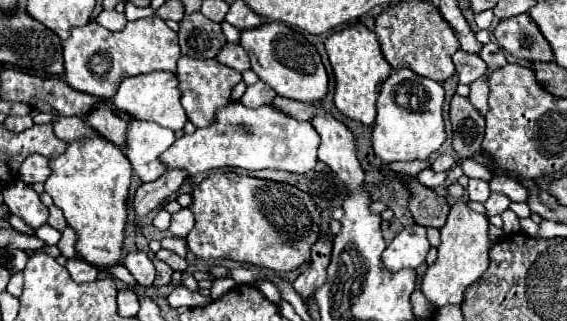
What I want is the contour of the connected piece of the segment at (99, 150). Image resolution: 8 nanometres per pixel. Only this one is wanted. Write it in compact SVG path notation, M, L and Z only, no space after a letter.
M42 101L30 103L36 111L52 115L54 133L68 143L66 153L50 159L50 177L44 183L44 191L54 199L64 211L68 225L78 233L76 251L96 267L110 267L118 263L120 247L124 241L124 225L126 225L126 197L132 179L132 165L120 147L106 141L86 125L84 117L62 117L54 113L50 105L42 105Z

